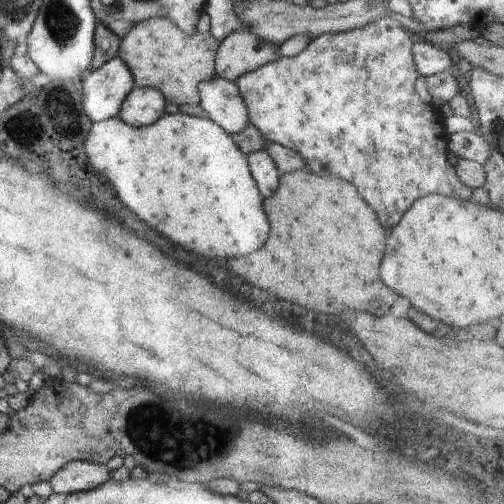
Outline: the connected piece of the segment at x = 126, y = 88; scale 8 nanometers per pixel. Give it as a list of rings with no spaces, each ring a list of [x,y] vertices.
[[[119,56],[88,71],[82,81],[84,112],[92,123],[118,117],[124,99],[135,86],[132,73]]]

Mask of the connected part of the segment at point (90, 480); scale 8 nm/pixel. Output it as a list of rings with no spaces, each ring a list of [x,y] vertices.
[[[77,460],[67,462],[48,481],[54,493],[67,495],[95,489],[110,478],[106,465]]]

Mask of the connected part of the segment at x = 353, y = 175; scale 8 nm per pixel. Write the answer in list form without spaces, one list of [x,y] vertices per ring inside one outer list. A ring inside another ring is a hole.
[[[391,17],[377,18],[375,22],[367,24],[365,27],[357,28],[351,31],[343,33],[324,33],[316,38],[313,38],[308,46],[304,48],[298,55],[292,57],[278,57],[272,62],[268,62],[264,66],[257,68],[256,70],[244,73],[241,77],[235,80],[238,85],[241,97],[247,108],[247,115],[249,116],[249,122],[252,123],[262,134],[268,143],[278,143],[282,146],[286,146],[294,152],[298,152],[303,158],[308,170],[314,172],[314,174],[324,174],[324,172],[330,172],[334,176],[340,176],[348,182],[352,182],[360,196],[372,206],[372,210],[378,214],[378,220],[380,224],[390,230],[394,228],[400,218],[404,216],[404,212],[414,204],[414,200],[418,198],[424,198],[428,194],[446,194],[446,196],[452,198],[462,198],[462,200],[469,201],[471,197],[472,189],[468,188],[458,178],[455,167],[448,162],[448,139],[449,134],[446,132],[444,126],[444,117],[439,110],[435,108],[433,104],[426,104],[422,102],[422,98],[416,94],[414,90],[414,80],[419,77],[418,69],[413,61],[413,43],[410,36],[406,33],[406,30],[401,26],[396,19]]]

